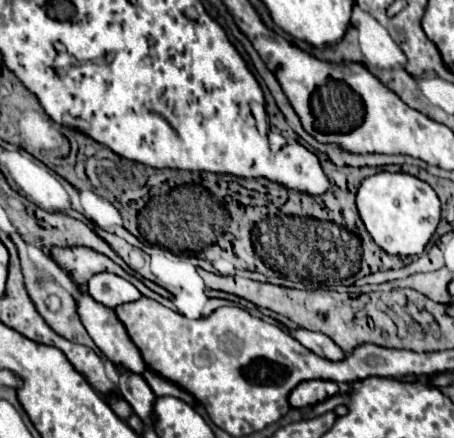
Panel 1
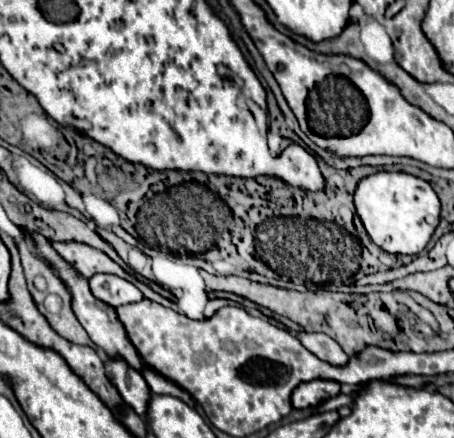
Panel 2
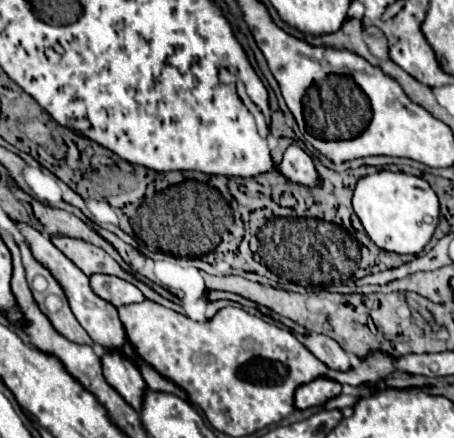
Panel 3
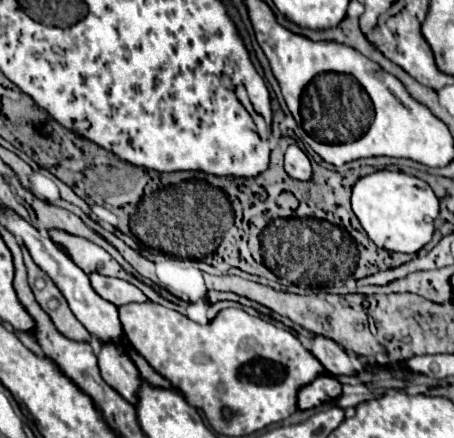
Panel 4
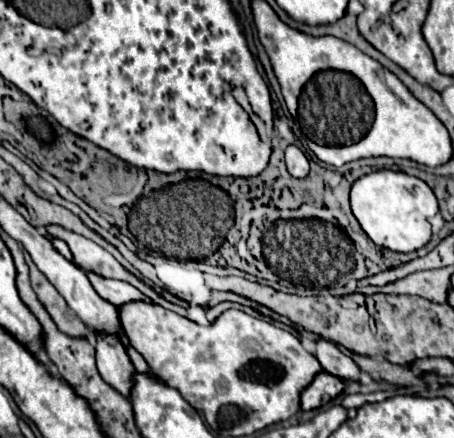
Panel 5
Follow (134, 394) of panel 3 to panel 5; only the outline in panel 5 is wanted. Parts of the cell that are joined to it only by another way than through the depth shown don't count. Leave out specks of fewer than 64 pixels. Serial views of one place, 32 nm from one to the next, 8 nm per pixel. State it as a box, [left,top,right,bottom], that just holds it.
[96,334,136,398]

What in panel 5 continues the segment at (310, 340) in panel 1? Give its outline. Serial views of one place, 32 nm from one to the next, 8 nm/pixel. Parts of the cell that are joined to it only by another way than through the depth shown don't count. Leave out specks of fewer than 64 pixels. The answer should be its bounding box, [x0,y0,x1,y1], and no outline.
[314,338,360,380]

